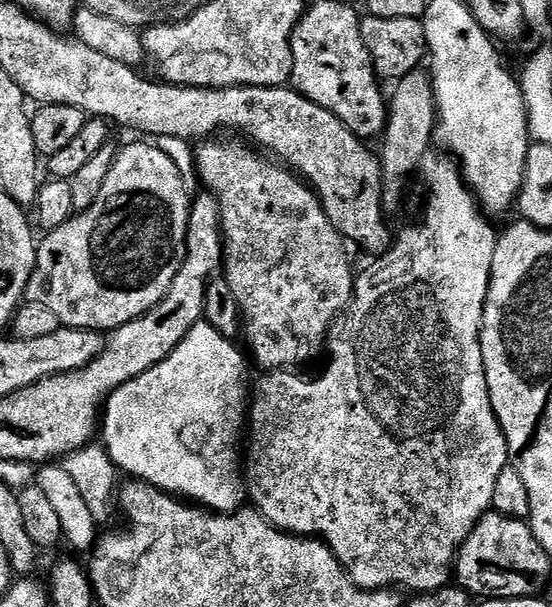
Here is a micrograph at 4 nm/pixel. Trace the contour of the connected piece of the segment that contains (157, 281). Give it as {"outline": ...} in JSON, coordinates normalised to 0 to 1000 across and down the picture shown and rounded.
{"outline":[[[236,236],[223,249],[216,247],[207,257],[207,269],[196,278],[196,292],[188,292],[188,305],[181,311],[181,325],[167,331],[167,338],[156,348],[143,348],[109,377],[82,382],[69,400],[69,422],[62,448],[47,471],[47,493],[56,499],[87,502],[94,516],[101,516],[107,534],[114,539],[136,539],[141,544],[178,545],[197,549],[214,539],[252,526],[255,519],[266,519],[286,498],[301,488],[304,476],[319,463],[319,450],[326,450],[330,433],[337,428],[337,386],[341,384],[341,364],[344,362],[344,336],[348,321],[337,316],[337,301],[330,297],[330,282],[315,270],[308,255],[299,255],[286,242],[272,236]]]}

